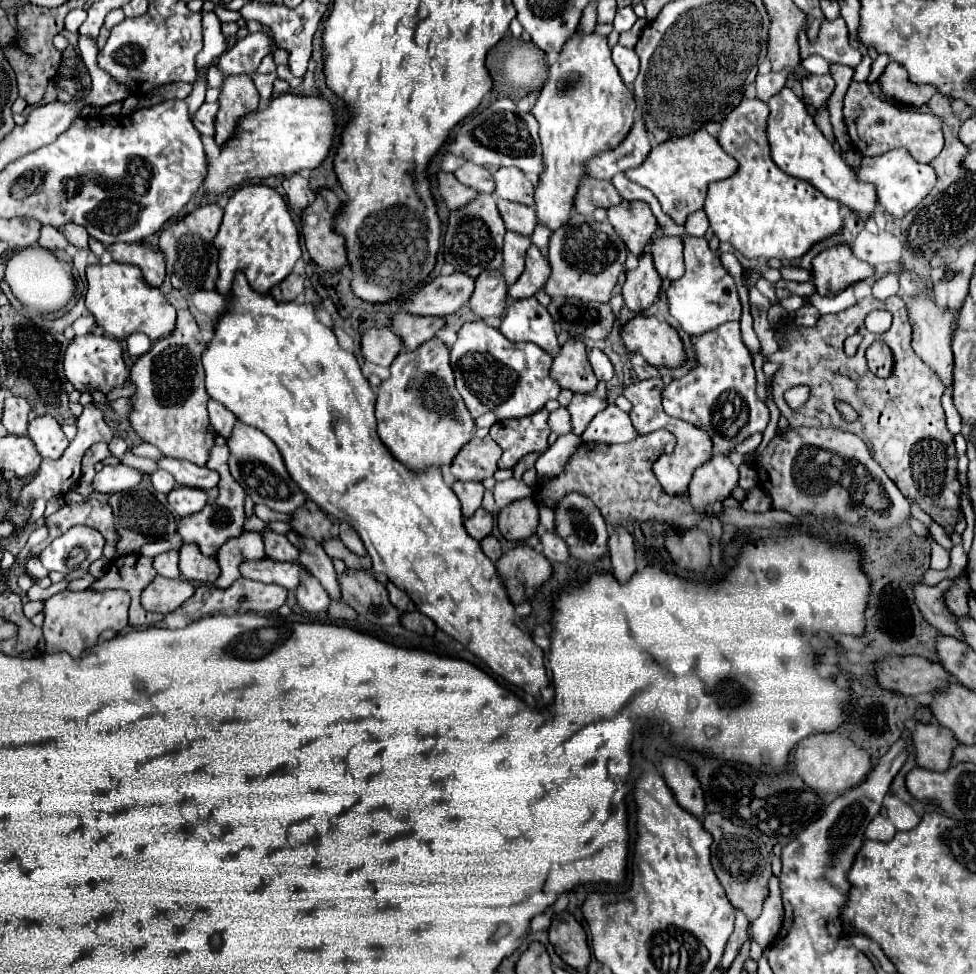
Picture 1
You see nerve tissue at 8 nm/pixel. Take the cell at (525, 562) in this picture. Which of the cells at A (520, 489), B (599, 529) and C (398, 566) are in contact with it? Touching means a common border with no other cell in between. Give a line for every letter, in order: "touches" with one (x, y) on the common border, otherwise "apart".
A: apart
B: apart
C: touches (502, 584)

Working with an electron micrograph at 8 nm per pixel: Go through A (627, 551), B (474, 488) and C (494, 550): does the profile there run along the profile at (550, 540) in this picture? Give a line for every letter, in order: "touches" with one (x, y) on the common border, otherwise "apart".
A: apart
B: apart
C: apart

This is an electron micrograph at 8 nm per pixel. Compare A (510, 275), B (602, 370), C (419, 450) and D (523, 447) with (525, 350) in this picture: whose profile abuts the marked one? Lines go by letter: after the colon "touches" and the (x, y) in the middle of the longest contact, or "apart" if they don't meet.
A: apart
B: apart
C: touches (456, 387)
D: touches (522, 416)

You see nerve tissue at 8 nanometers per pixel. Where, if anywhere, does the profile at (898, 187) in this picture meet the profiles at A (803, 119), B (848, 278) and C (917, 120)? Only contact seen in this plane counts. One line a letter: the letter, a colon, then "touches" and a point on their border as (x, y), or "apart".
A: touches (869, 183)
B: apart
C: touches (899, 148)

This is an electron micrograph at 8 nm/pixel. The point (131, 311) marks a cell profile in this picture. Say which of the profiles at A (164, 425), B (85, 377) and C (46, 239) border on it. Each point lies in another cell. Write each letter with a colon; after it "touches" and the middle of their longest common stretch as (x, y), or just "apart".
A: touches (170, 332)
B: touches (111, 336)
C: apart

